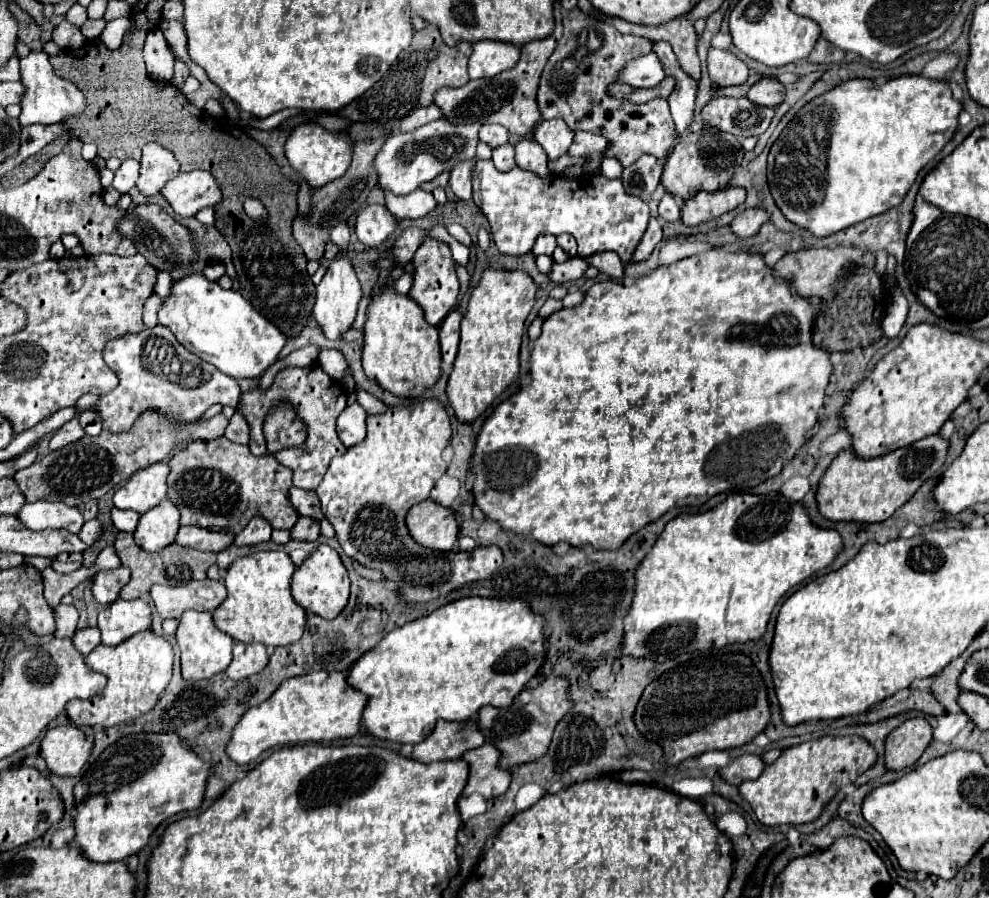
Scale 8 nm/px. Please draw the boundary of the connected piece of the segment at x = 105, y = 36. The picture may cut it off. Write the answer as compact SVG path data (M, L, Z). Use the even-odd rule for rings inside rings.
M131 16L108 21L106 27L104 27L104 31L96 37L96 41L102 43L102 45L104 45L106 49L110 49L110 51L117 49L122 44L126 30L132 26L129 25L129 21L131 21Z

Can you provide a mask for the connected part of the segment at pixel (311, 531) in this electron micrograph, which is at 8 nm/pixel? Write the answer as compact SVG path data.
M300 517L290 533L296 541L316 541L320 537L320 523L312 521L310 517Z

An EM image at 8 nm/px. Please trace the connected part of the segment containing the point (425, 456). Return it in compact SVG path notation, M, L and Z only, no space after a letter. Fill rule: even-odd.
M426 399L422 403L412 403L408 407L390 407L384 415L368 415L366 439L360 445L350 447L346 455L334 457L324 475L324 481L316 489L322 503L322 513L336 529L336 537L346 555L356 557L366 567L372 567L376 561L396 561L398 565L406 561L406 565L400 571L400 587L398 587L398 595L406 603L426 603L444 597L466 583L490 577L504 561L502 551L496 545L480 545L474 547L472 551L440 553L438 549L420 547L420 543L412 541L412 535L408 533L406 527L408 509L428 499L436 481L446 473L448 465L442 459L442 451L446 449L448 443L450 443L450 419L438 401ZM364 509L370 509L370 513L366 517L360 517ZM384 509L386 515L382 517L380 513Z

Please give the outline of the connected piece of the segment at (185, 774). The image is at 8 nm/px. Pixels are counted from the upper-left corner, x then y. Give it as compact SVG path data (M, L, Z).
M132 733L106 747L104 753L88 767L78 785L74 787L76 799L76 841L90 861L122 861L142 851L156 827L168 817L198 809L204 801L206 785L212 775L212 763L202 761L192 749L184 747L184 741L176 733Z

